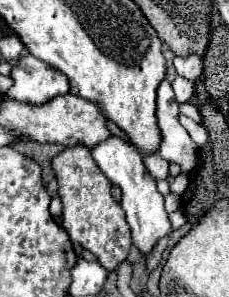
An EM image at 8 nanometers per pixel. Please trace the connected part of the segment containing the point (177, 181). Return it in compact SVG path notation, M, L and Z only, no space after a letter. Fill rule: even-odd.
M180 173L179 175L173 177L170 181L170 191L175 195L181 196L187 188L189 179L187 174Z

